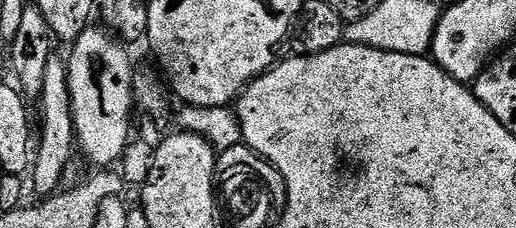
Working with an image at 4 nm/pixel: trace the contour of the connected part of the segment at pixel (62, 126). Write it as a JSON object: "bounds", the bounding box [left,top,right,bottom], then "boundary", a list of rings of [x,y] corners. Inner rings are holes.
{"bounds":[31,56,77,198],"boundary":[[[53,56],[46,65],[45,78],[42,80],[42,92],[39,97],[43,124],[41,126],[41,140],[37,142],[37,149],[31,168],[34,176],[35,193],[47,198],[60,189],[63,172],[73,154],[77,139],[75,125],[72,120],[71,93],[68,90],[68,72],[66,61],[59,56]]]}

